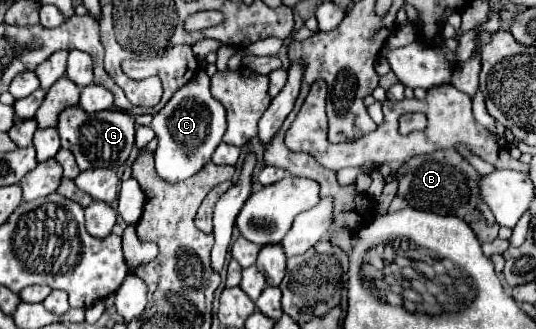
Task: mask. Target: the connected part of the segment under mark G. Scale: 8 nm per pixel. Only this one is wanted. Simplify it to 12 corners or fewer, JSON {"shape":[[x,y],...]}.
{"shape":[[118,109],[60,113],[62,147],[82,171],[118,169],[134,117]]}

